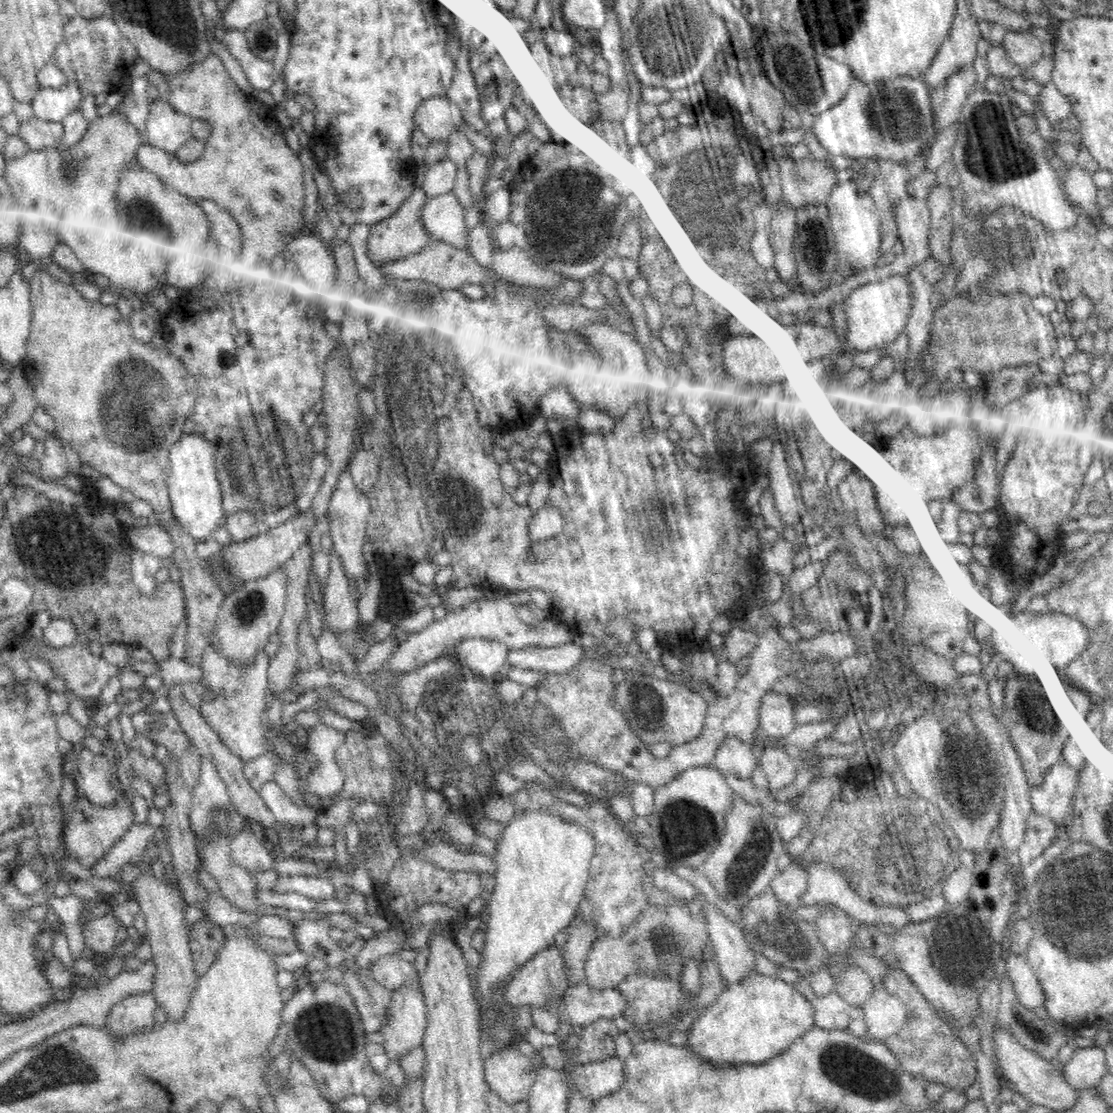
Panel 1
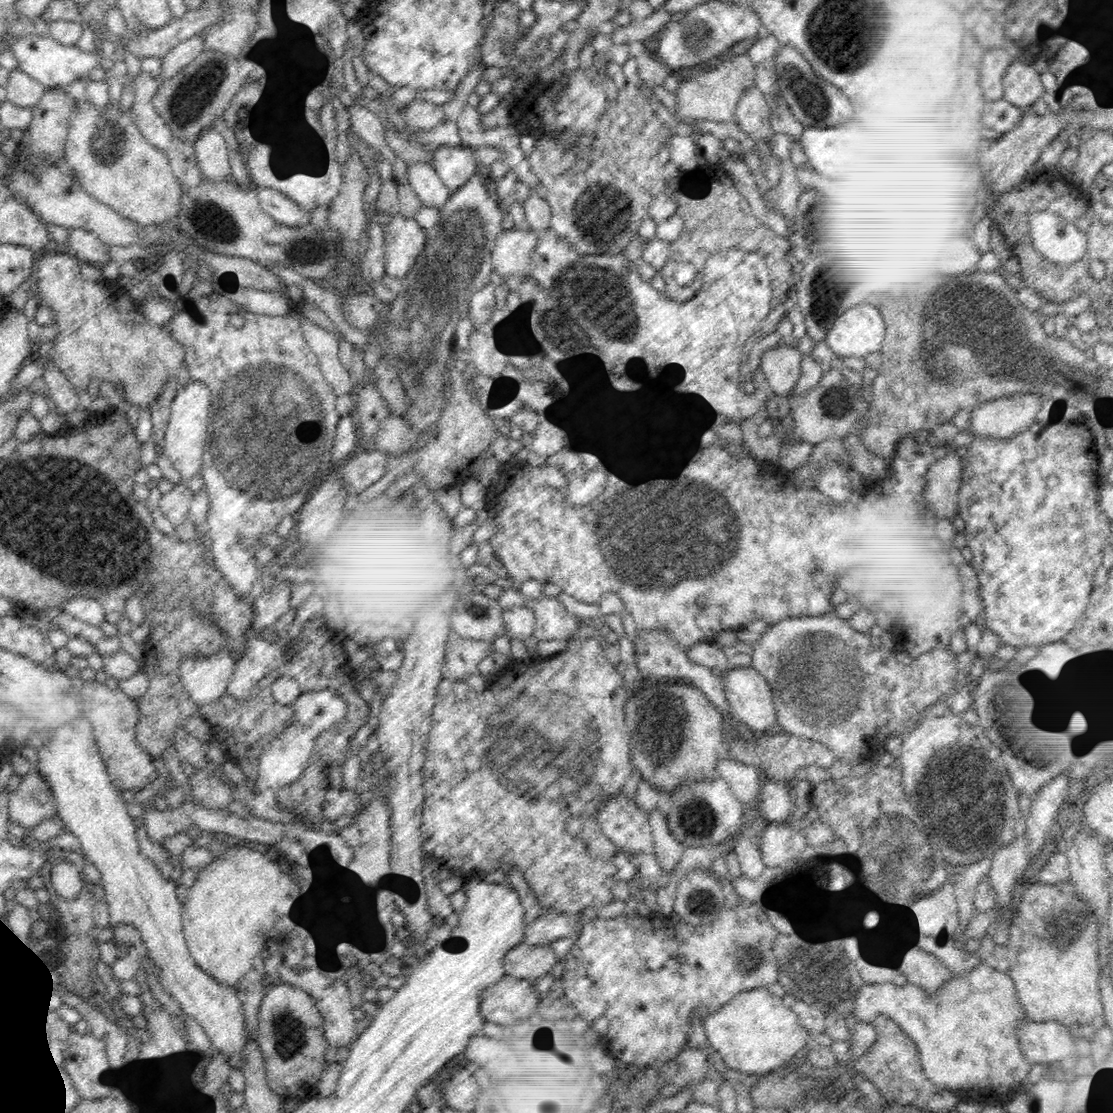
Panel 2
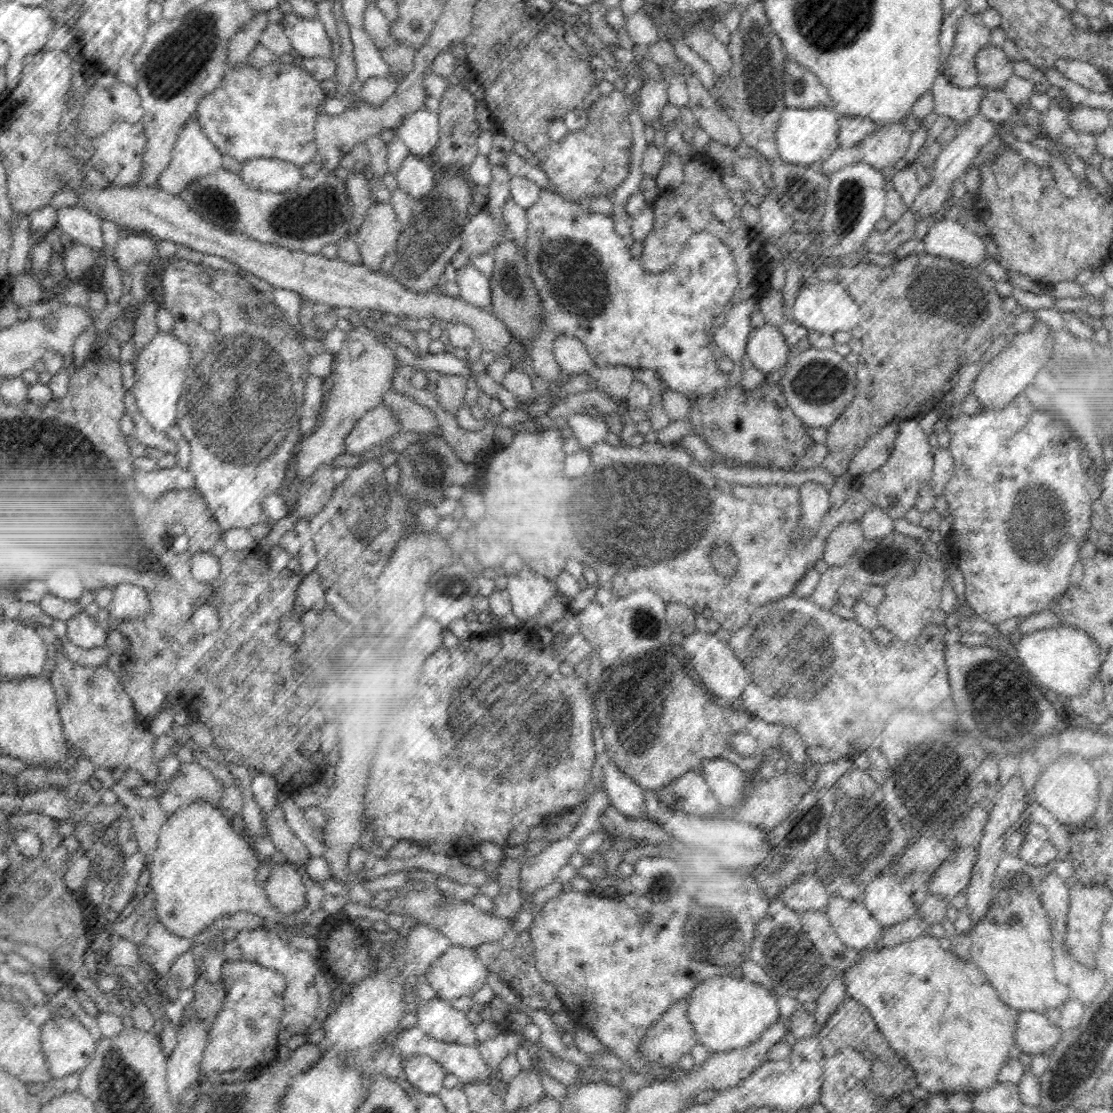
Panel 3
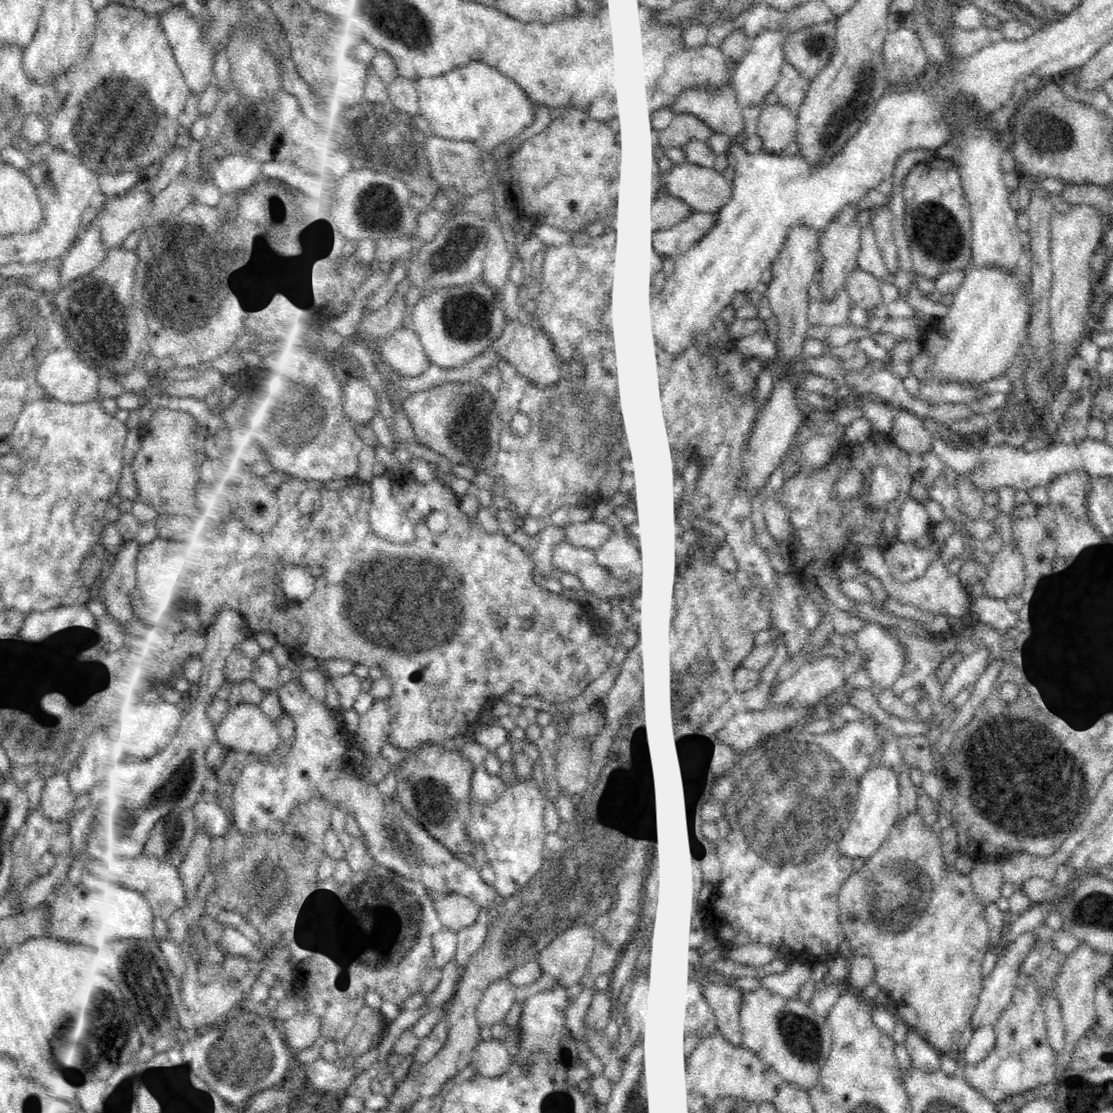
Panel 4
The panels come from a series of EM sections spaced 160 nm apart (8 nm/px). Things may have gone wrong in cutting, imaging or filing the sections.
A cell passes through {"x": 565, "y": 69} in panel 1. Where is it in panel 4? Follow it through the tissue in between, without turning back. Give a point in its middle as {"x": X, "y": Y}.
{"x": 323, "y": 1076}

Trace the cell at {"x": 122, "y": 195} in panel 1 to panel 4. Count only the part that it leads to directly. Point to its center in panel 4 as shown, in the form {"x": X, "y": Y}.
{"x": 793, "y": 1040}

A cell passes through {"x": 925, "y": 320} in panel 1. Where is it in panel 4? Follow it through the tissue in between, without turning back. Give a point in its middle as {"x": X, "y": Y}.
{"x": 88, "y": 770}

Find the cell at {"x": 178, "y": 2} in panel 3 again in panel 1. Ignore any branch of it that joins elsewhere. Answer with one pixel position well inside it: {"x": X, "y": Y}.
{"x": 74, "y": 192}

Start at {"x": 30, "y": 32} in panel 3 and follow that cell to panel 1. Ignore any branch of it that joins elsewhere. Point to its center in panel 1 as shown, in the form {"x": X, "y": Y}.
{"x": 52, "y": 105}

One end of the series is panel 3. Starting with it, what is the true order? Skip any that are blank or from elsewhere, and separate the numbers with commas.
3, 2, 4, 1

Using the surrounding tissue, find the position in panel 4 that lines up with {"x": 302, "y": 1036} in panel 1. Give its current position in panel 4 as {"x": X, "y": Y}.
{"x": 954, "y": 242}

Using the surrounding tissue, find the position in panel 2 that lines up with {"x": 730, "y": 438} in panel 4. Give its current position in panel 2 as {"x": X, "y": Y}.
{"x": 432, "y": 763}

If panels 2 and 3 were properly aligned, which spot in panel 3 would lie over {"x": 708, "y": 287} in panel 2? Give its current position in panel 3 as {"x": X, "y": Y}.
{"x": 686, "y": 262}

